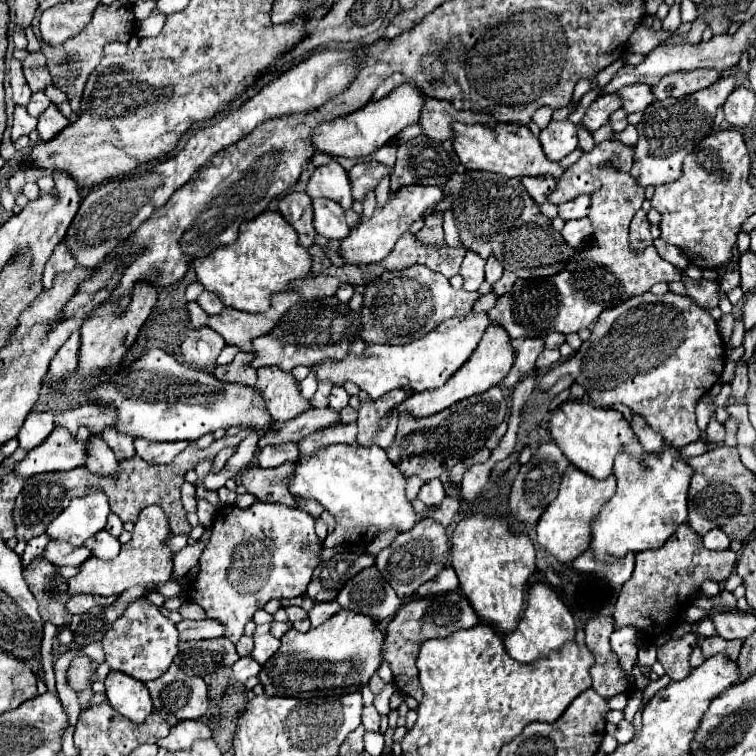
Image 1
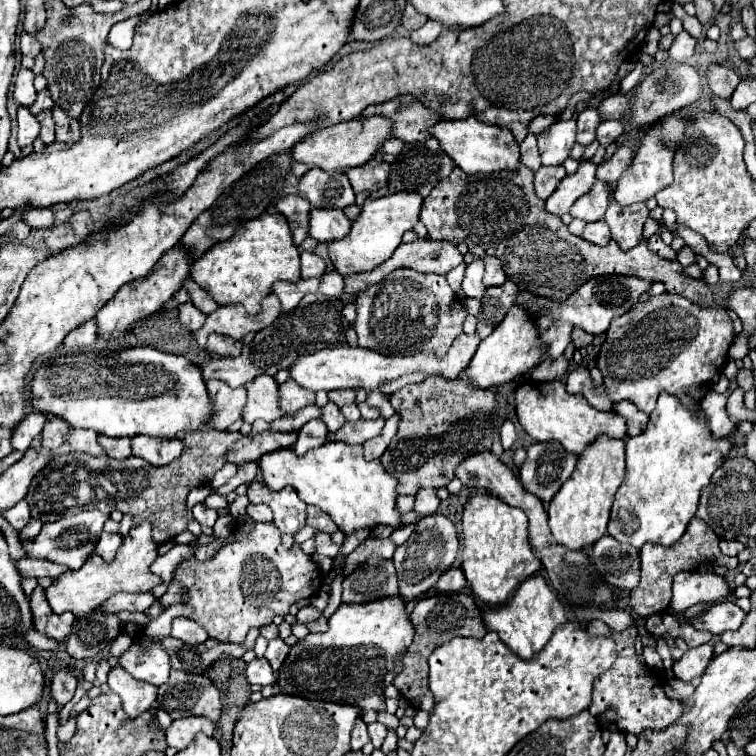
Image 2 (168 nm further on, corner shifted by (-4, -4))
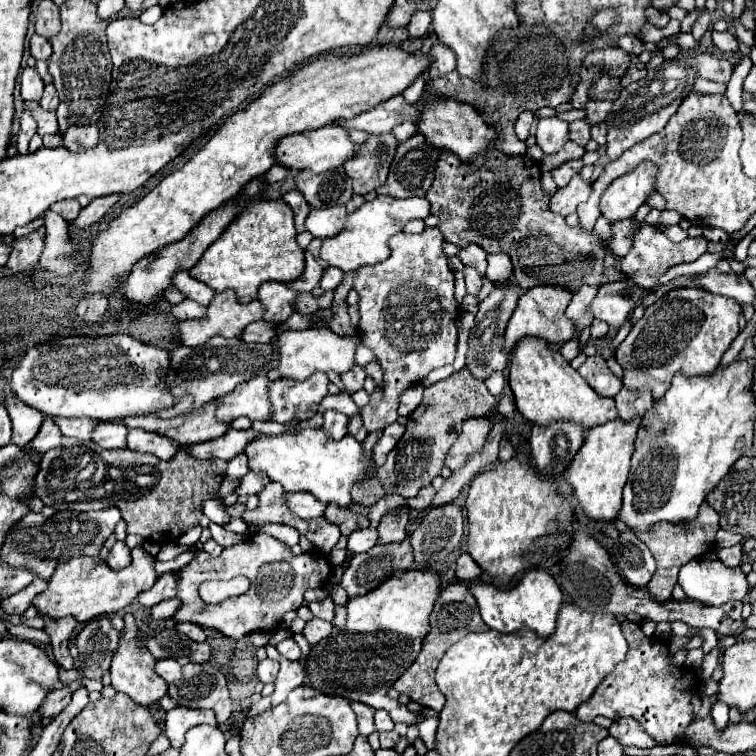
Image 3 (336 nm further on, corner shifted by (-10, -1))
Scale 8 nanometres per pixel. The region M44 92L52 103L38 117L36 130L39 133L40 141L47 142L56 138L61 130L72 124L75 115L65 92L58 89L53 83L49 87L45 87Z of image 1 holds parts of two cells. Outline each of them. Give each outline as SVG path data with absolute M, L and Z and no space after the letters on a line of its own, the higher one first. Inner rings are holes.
M53 83L49 87L45 87L44 92L49 97L49 100L62 111L65 117L69 117L72 120L75 119L74 112L72 112L69 99L67 99L65 92L58 89Z
M51 103L47 110L38 117L36 130L39 133L40 141L47 142L56 138L61 130L72 124L72 121L69 117L65 117L55 104Z

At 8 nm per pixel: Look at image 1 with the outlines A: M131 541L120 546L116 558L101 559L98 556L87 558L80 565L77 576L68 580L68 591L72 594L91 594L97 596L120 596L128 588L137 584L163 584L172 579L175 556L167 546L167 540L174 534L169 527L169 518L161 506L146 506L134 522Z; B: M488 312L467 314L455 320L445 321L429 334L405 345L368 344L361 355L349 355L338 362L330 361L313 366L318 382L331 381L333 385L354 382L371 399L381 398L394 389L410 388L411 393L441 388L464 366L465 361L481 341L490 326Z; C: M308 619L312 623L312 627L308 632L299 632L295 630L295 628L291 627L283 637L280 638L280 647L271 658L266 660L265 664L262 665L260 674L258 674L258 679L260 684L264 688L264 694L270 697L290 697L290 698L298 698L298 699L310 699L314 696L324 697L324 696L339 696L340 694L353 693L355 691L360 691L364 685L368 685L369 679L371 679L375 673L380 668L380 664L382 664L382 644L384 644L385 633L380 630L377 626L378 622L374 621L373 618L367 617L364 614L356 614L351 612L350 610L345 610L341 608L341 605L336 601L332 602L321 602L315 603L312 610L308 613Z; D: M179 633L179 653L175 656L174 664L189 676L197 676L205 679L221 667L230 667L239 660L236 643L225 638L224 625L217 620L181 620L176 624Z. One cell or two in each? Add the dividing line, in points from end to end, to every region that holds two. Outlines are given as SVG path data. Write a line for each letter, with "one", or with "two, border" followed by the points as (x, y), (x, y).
A: one
B: one
C: two, border (341, 610), (319, 625), (312, 627)
D: two, border (224, 635), (202, 639), (180, 641)

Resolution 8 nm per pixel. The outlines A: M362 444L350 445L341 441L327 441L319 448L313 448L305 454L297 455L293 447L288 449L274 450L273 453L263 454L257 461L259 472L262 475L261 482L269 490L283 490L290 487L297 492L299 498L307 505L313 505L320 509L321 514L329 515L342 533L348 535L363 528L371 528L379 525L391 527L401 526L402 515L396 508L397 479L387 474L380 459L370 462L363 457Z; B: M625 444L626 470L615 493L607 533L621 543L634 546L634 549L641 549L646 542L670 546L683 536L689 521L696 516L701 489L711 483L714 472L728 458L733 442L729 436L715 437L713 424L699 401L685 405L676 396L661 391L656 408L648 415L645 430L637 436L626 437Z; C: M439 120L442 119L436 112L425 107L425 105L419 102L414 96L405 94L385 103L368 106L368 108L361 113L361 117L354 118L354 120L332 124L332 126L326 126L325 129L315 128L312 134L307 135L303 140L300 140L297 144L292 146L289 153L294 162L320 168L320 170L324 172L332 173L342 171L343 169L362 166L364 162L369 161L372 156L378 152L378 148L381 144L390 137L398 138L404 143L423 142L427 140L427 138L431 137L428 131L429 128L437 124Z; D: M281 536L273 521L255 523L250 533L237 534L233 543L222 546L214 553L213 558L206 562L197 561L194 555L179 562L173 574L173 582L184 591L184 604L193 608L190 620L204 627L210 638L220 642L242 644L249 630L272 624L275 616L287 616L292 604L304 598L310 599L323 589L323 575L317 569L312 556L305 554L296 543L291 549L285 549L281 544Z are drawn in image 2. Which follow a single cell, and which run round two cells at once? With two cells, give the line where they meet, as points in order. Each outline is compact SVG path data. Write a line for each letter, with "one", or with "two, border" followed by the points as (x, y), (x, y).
A: one
B: one
C: two, border (360, 117), (382, 115), (390, 122), (391, 136)
D: one

